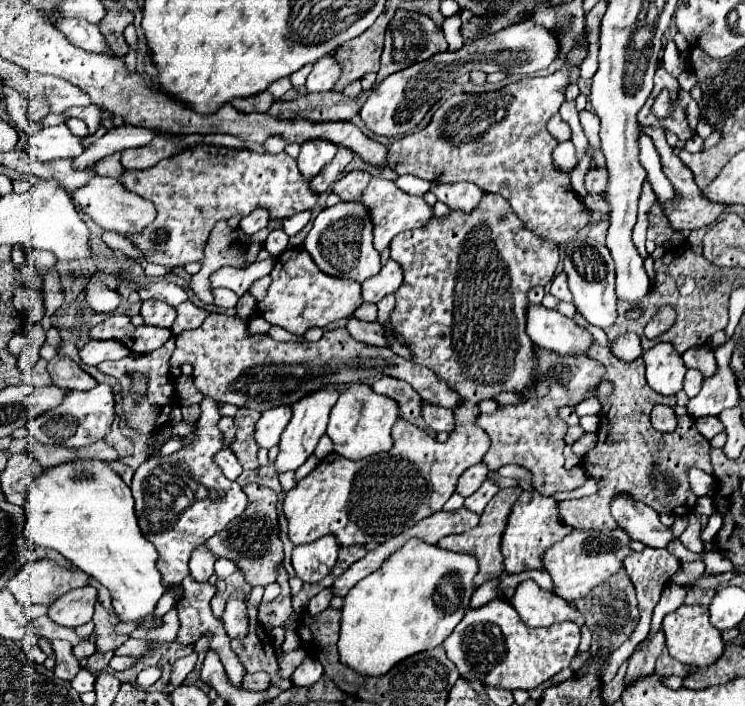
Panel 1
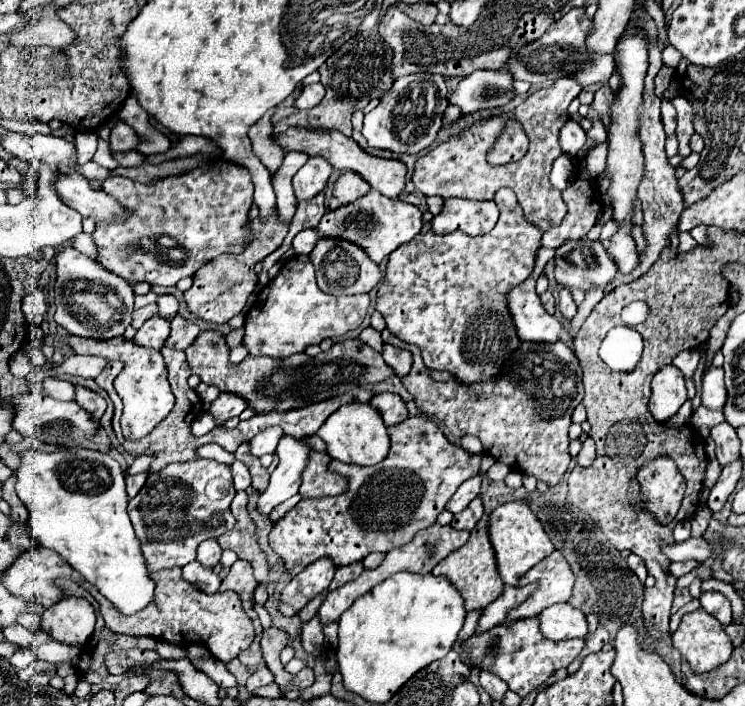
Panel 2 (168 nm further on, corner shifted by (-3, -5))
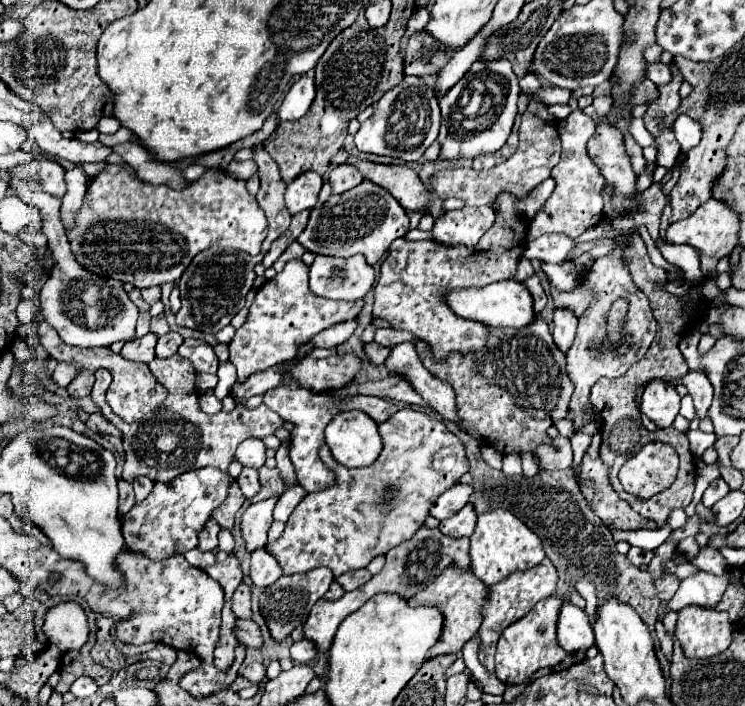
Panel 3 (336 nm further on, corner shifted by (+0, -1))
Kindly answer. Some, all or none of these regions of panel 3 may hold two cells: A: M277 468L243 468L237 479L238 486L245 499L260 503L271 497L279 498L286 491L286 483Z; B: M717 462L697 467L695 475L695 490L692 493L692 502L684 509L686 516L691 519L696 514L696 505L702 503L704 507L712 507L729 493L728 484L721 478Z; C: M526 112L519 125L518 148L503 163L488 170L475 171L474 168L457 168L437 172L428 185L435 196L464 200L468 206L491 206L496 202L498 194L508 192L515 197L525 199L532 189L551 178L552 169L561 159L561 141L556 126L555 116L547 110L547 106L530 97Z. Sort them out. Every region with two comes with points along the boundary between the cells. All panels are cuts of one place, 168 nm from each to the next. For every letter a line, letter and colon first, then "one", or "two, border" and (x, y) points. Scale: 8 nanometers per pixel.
A: two, border (258, 470), (259, 491), (250, 499)
B: two, border (720, 478), (714, 479), (703, 491), (700, 499), (701, 502)
C: one

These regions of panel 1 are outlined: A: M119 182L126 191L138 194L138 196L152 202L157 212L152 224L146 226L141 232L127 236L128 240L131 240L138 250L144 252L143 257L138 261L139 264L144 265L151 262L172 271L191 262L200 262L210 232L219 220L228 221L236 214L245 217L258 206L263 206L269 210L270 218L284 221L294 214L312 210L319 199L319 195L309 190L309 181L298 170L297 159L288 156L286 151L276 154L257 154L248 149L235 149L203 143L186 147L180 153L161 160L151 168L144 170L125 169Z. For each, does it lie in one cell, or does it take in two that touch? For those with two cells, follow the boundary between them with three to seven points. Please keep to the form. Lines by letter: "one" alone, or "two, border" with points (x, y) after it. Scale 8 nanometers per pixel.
A: one

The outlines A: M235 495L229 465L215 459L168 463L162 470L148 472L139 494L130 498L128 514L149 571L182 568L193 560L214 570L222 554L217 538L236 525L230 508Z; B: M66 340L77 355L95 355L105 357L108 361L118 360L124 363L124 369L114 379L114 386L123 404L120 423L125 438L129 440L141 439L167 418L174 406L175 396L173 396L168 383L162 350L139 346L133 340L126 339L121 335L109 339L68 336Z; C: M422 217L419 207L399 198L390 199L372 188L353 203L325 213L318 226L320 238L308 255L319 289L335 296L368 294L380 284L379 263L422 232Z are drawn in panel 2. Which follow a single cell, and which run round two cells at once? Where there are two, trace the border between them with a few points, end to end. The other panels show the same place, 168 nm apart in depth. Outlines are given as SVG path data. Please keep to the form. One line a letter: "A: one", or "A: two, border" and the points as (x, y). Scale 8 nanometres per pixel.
A: two, border (216, 540), (214, 538), (203, 540), (196, 548), (196, 559)
B: one
C: two, border (320, 238), (338, 237), (354, 242), (378, 264)

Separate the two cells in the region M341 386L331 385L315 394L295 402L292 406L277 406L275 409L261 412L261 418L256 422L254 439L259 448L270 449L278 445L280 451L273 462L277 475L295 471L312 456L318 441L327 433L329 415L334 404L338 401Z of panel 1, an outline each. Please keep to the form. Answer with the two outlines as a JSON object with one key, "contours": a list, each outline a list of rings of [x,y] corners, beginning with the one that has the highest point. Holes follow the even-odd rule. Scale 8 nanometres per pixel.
{"contours":[[[[339,384],[331,385],[315,394],[308,394],[307,397],[300,399],[291,406],[292,417],[284,428],[283,434],[280,435],[278,444],[280,451],[273,462],[277,475],[298,470],[308,460],[309,456],[313,455],[318,441],[327,433],[329,415],[334,404],[338,401],[340,390]]],[[[277,406],[261,412],[256,422],[254,439],[259,448],[270,449],[279,444],[280,435],[292,417],[291,406]]]]}

